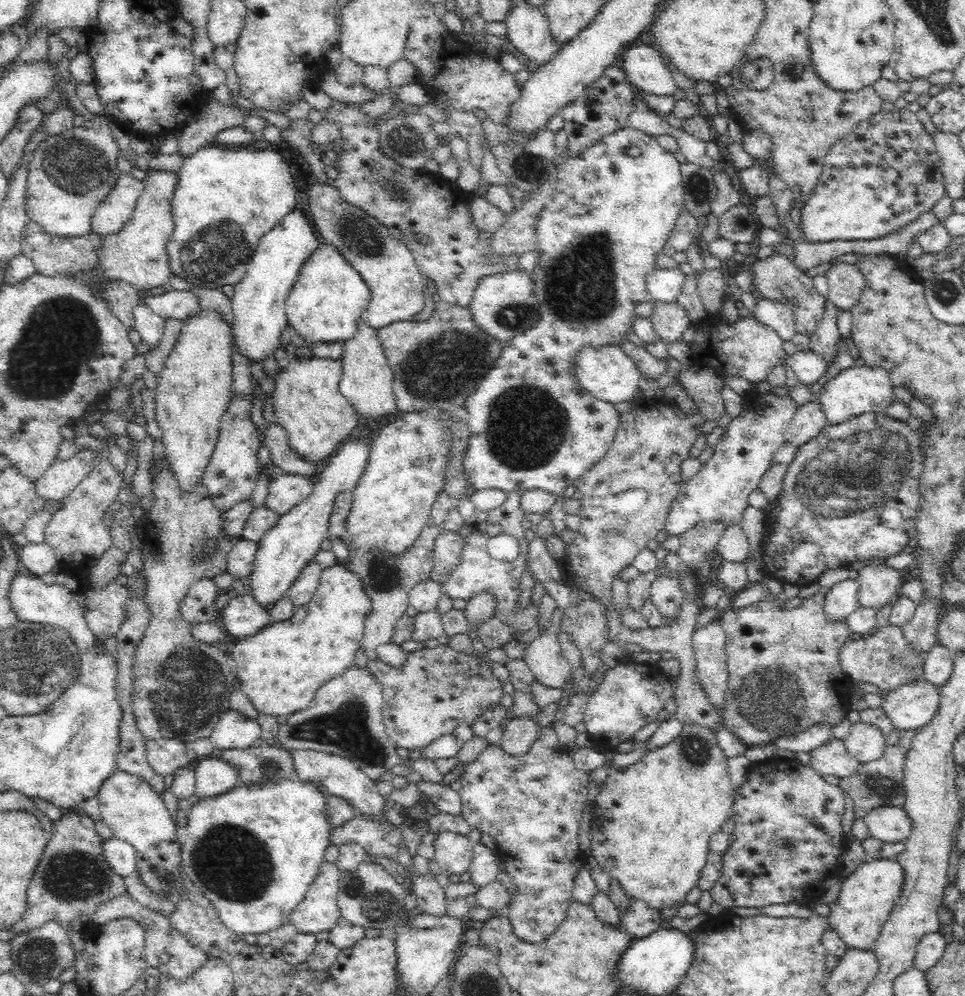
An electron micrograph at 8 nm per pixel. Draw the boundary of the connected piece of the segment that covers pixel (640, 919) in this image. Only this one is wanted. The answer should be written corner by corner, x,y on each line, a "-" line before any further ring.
631,899
621,912
620,924
626,927
626,931
632,933
633,938
644,938
660,928
660,912
650,907
644,900

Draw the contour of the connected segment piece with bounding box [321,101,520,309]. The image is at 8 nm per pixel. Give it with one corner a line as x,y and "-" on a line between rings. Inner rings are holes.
333,101
333,105
330,104
330,108
326,108
321,114
322,120
338,125
340,134
335,144
344,150
338,155
336,162
333,162
333,166
338,170
338,178
330,182
340,190
345,200
370,213
370,216
374,216
410,249
417,269
428,285
439,294
442,301
454,305
457,309
468,307
482,278
519,268
518,253
500,255
494,252
493,233
482,231
474,225
474,217
470,209
470,204
475,198
474,193
468,194
460,190
456,182
446,180
440,173
427,172
423,168
407,169
386,155
378,143
378,126
370,116
366,116
365,113
360,115
360,106
352,102
-
422,238
428,238
430,242
424,244
420,242

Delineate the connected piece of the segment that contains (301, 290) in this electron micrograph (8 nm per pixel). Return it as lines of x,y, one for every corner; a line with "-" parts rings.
318,245
306,259
298,278
287,295
285,309
287,323
311,344
318,342
345,342
354,337
358,319
366,310
371,294
366,283
350,268
335,248

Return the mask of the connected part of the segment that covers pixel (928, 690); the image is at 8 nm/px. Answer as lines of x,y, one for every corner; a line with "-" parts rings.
922,679
883,695
879,708
888,716
894,729
917,732
934,718
938,699
938,687

